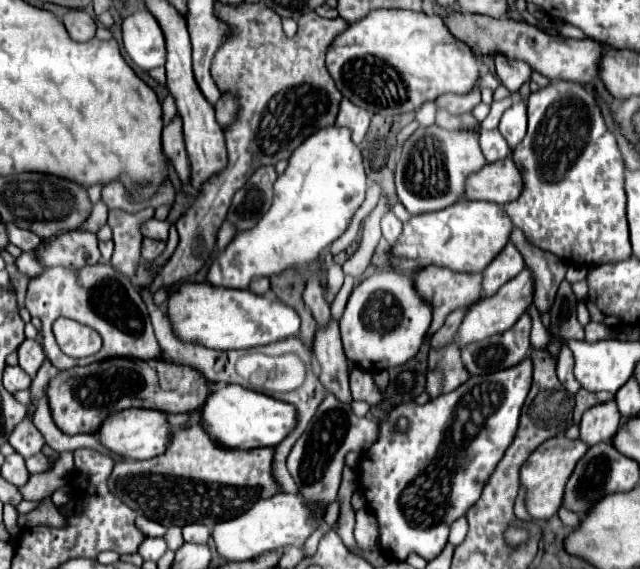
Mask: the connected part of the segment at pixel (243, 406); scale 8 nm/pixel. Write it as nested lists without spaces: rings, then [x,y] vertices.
[[[229,384],[209,394],[209,400],[201,408],[201,426],[215,442],[227,448],[249,450],[259,446],[277,446],[295,430],[297,408],[281,400],[275,400],[267,394],[247,390],[237,384]]]

